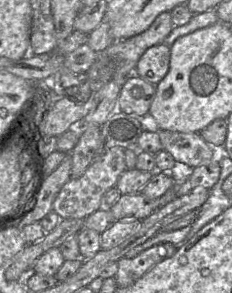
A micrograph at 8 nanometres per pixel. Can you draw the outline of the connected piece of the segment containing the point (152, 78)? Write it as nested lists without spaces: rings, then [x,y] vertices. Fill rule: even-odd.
[[[158,44],[148,48],[140,57],[135,74],[146,82],[157,85],[168,73],[170,46]]]

